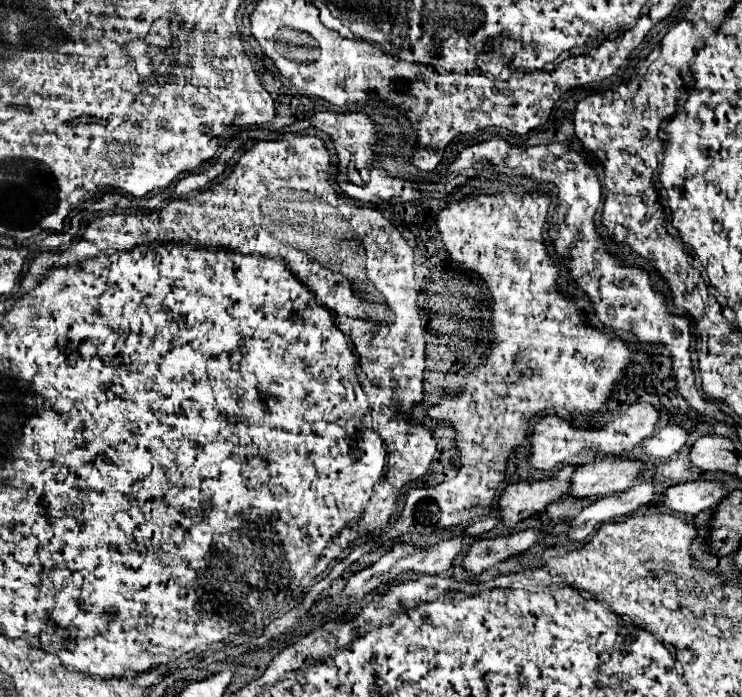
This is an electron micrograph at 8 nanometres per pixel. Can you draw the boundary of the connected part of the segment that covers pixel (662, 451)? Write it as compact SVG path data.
M668 424L668 426L660 428L644 444L644 452L650 460L666 460L686 444L686 438L688 438L686 428L682 428L680 424Z

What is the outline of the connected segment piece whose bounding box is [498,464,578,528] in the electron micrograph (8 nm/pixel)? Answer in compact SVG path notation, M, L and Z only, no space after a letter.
M566 464L552 478L532 480L532 482L524 480L510 484L498 502L502 508L504 526L512 528L520 520L530 518L536 512L542 512L548 504L558 502L568 492L576 468L578 468L576 464Z

